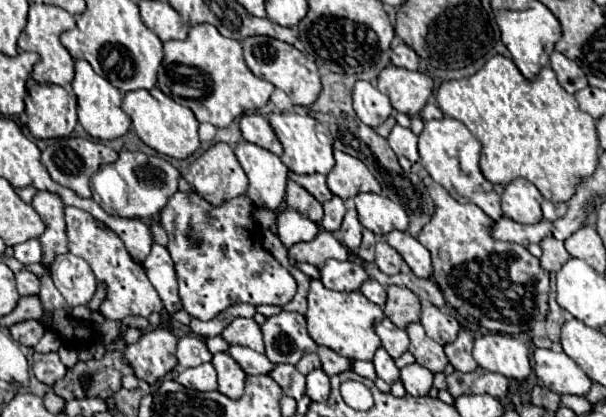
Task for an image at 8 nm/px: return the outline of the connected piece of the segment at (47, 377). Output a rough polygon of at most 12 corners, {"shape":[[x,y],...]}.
{"shape":[[57,352],[33,354],[33,374],[53,386],[67,372]]}

